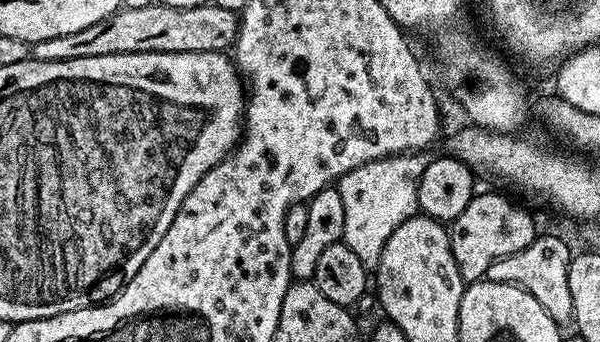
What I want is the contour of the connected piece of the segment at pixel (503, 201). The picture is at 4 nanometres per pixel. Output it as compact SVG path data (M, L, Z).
M475 193L474 199L449 223L452 256L456 256L456 268L460 268L463 283L481 282L488 268L496 260L504 260L516 252L524 252L540 233L540 227L534 218L522 206L517 206L510 198L502 194Z

